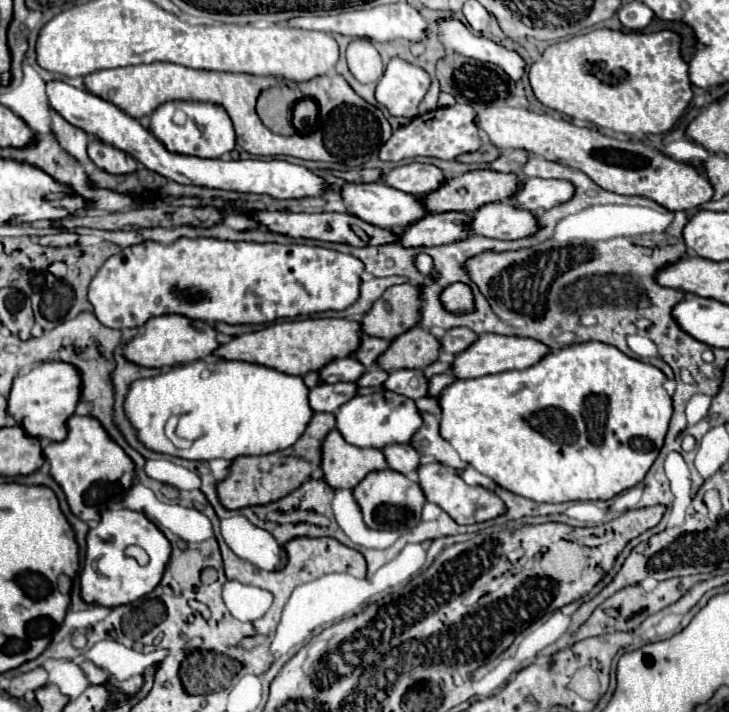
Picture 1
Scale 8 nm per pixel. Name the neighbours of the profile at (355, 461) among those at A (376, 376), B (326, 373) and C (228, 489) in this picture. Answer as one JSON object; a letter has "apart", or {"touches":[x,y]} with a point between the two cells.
{"A":"apart","B":"apart","C":{"touches":[321,444]}}

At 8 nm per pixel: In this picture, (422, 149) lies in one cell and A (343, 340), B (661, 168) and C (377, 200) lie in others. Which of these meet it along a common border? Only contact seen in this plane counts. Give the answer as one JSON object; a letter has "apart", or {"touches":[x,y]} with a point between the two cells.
{"A":"apart","B":{"touches":[476,125]},"C":"apart"}

